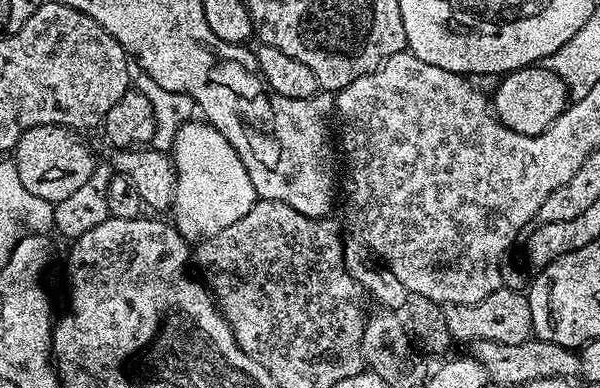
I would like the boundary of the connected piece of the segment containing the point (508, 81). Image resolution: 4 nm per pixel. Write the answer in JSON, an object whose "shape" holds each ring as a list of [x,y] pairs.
{"shape":[[[529,65],[526,69],[515,69],[512,73],[503,74],[499,81],[500,86],[494,96],[494,112],[502,124],[510,127],[510,131],[518,131],[522,135],[538,135],[546,131],[570,104],[567,86],[549,67]]]}

